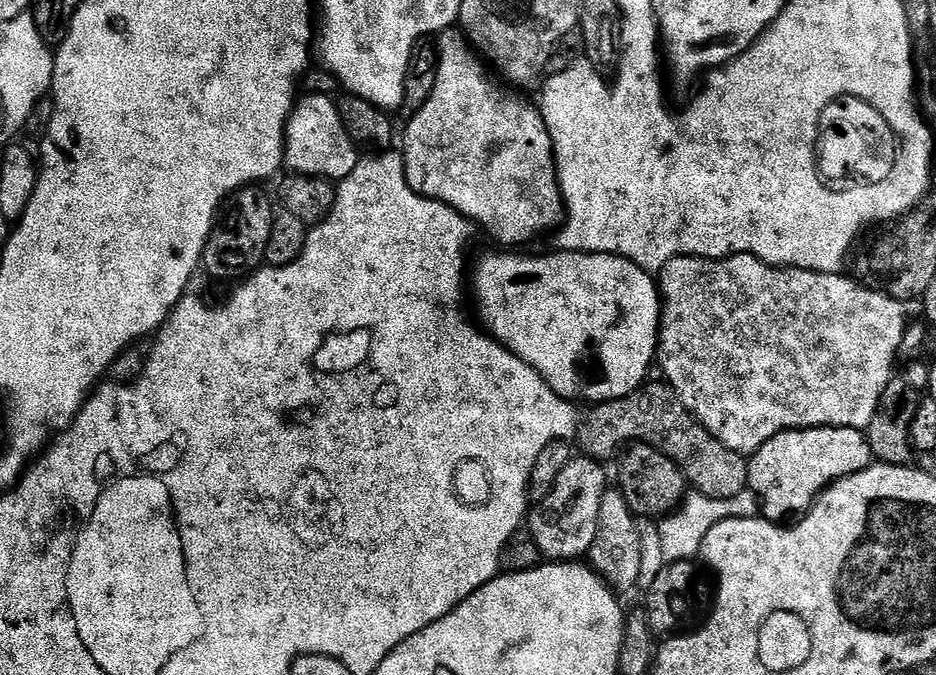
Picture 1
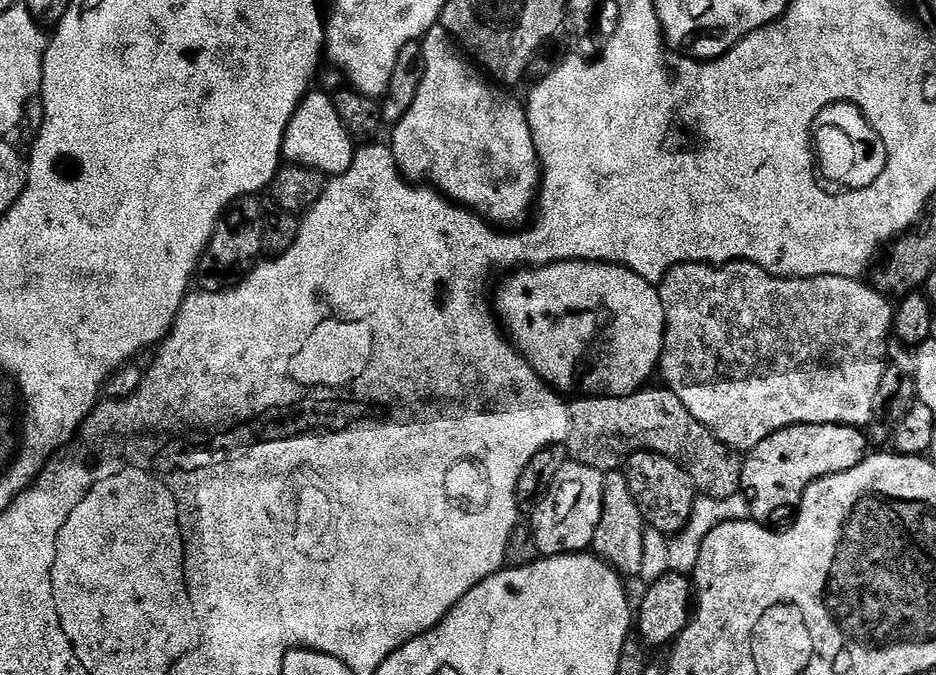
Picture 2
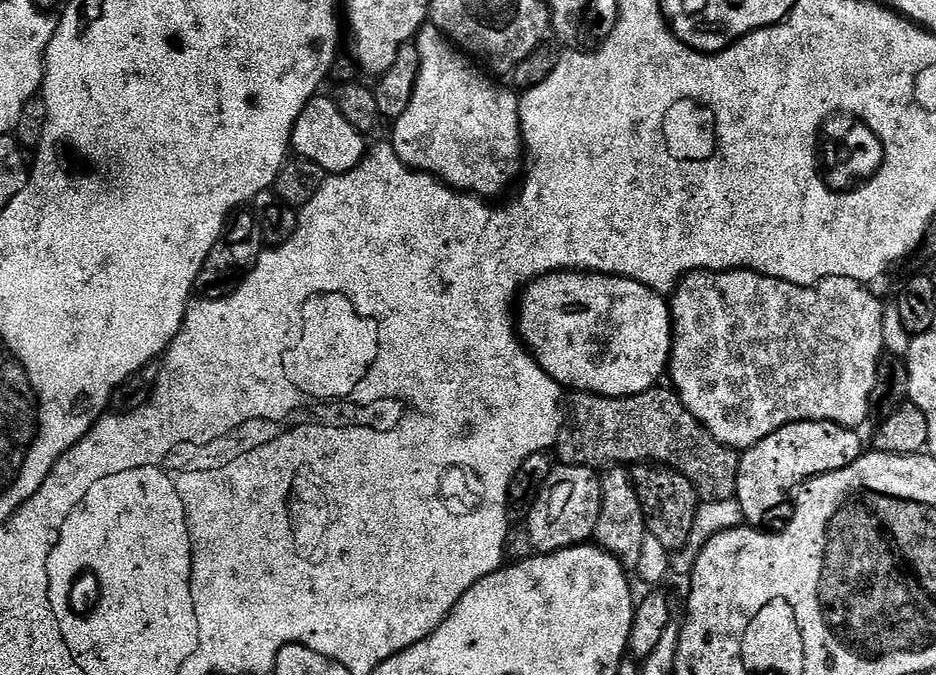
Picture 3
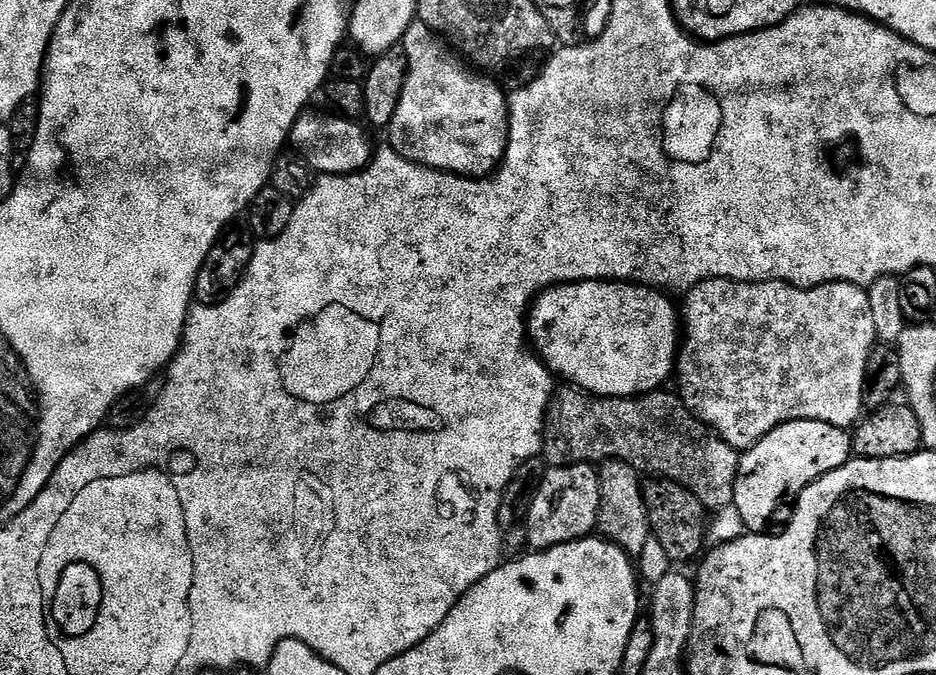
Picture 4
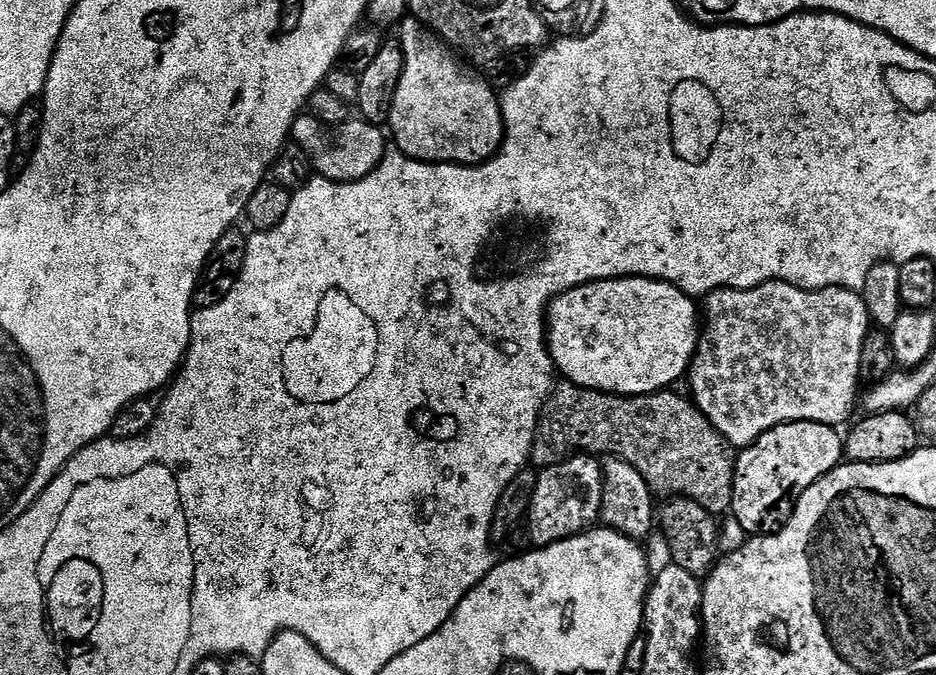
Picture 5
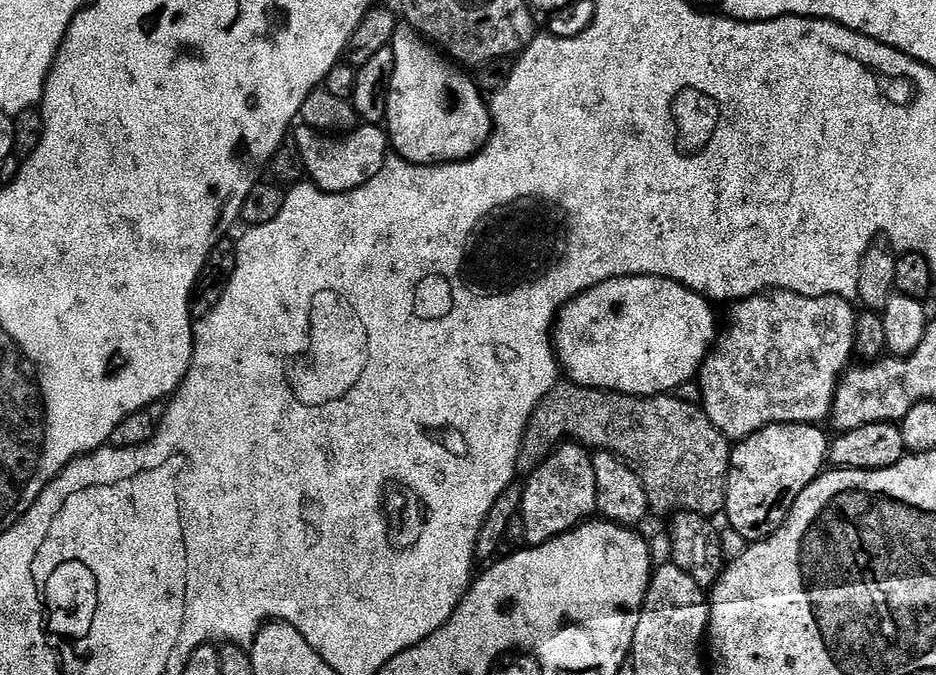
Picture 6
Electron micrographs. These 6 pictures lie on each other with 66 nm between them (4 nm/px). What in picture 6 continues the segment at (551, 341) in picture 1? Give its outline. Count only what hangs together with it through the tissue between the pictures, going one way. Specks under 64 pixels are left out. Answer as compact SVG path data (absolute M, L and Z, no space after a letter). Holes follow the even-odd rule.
M623 276L602 282L582 294L578 294L569 303L560 309L554 325L554 347L556 358L562 369L563 375L573 384L581 384L587 388L603 388L605 392L621 392L627 396L659 396L670 394L675 387L687 380L696 380L699 370L708 358L718 339L718 324L716 328L716 312L712 308L708 297L700 296L697 292L691 292L686 286L682 286L673 280L667 280L661 276Z

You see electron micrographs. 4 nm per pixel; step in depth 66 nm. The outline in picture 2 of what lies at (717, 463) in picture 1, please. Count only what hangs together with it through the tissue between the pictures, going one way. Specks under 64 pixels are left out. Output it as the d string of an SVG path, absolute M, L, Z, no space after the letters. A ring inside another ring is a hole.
M645 386L629 396L585 396L568 404L569 457L577 465L596 460L620 460L653 452L656 458L673 460L690 474L697 493L710 498L730 498L740 492L741 453L728 448L715 436L667 386ZM593 456L593 458L592 458ZM624 456L624 457L623 457ZM596 459L596 460L595 460Z

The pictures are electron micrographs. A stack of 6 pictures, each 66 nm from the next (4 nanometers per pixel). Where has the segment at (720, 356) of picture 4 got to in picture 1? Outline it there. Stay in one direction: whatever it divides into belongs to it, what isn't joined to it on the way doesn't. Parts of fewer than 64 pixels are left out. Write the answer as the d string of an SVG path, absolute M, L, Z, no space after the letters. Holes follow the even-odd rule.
M738 254L737 256L727 256L725 260L707 260L701 256L675 256L670 262L666 262L666 266L658 273L658 291L662 301L662 311L660 314L660 338L658 341L658 368L664 371L663 379L672 387L676 396L684 405L689 408L692 415L696 417L696 421L706 430L710 430L710 434L714 434L714 438L718 438L718 442L722 442L722 446L726 446L730 450L740 452L746 458L751 457L753 452L759 450L763 444L770 442L770 438L774 438L779 432L790 432L793 428L858 428L867 430L870 422L874 418L874 414L878 410L878 402L882 398L882 394L886 390L886 386L893 380L894 372L892 367L897 367L897 352L899 344L902 342L903 334L907 330L910 323L910 317L903 303L894 298L890 298L885 292L876 292L872 288L866 288L863 284L855 279L847 280L847 275L833 274L830 272L811 272L810 270L802 270L801 268L775 268L773 264L762 262L756 256L750 254Z

